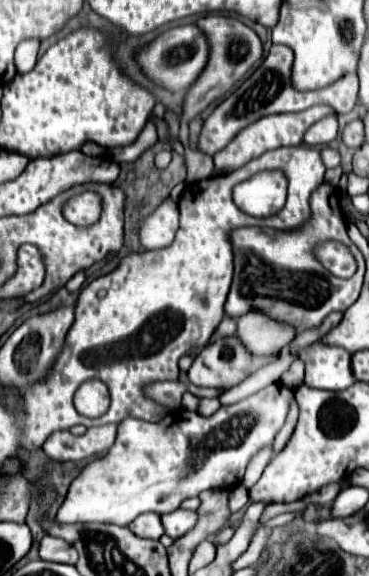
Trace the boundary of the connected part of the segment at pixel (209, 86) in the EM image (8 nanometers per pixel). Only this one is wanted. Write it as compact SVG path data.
M203 16L197 20L197 26L203 30L207 42L209 42L209 60L205 68L201 70L199 78L191 84L191 88L185 92L181 102L181 124L189 124L191 118L201 114L211 102L221 98L225 92L229 92L235 82L239 82L245 72L263 56L263 44L259 36L245 26L243 22L235 18L225 16Z

